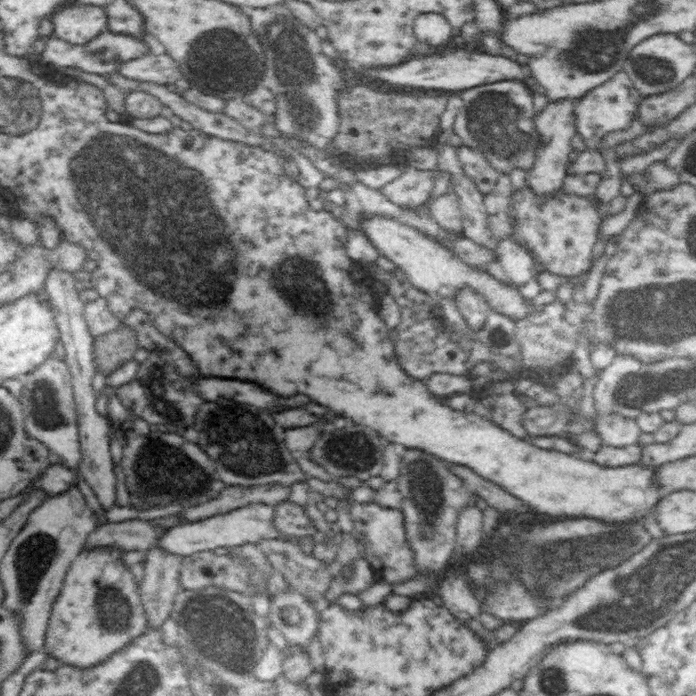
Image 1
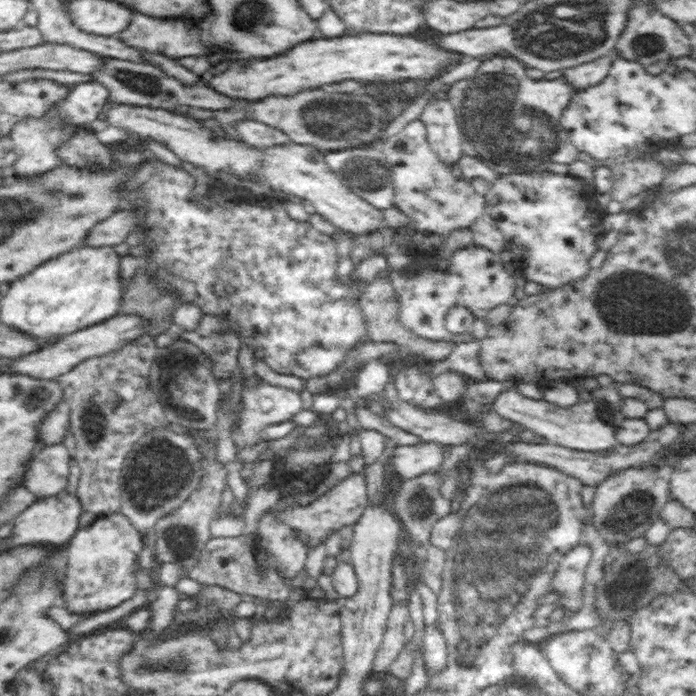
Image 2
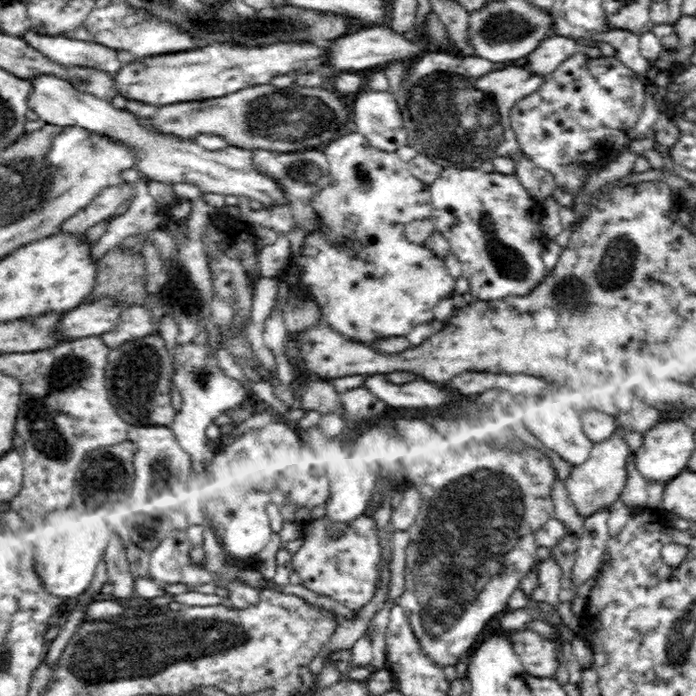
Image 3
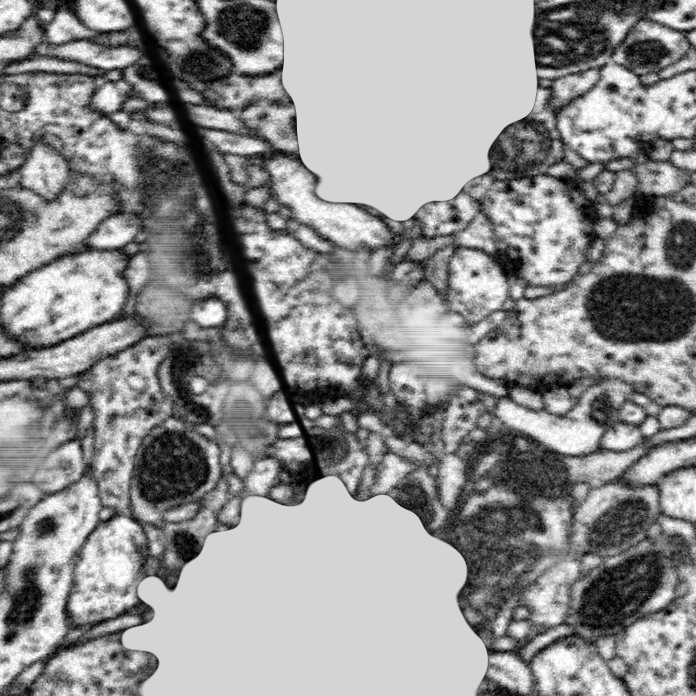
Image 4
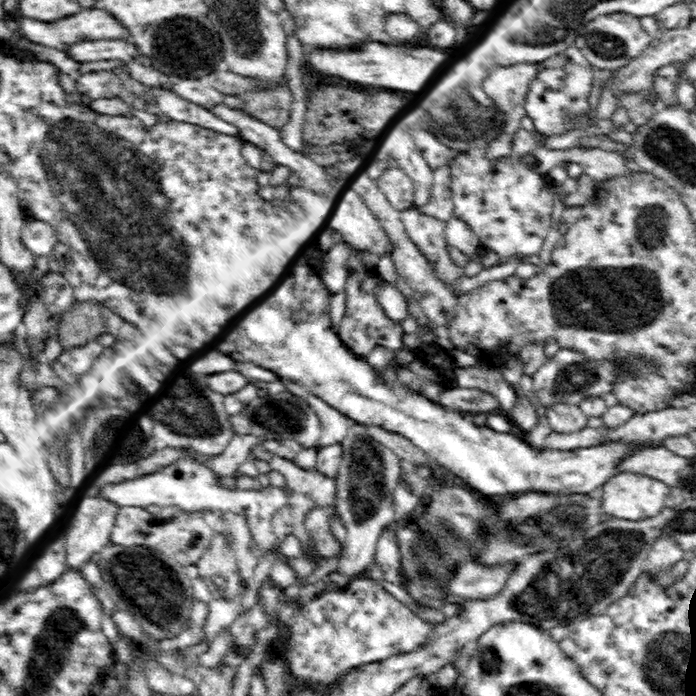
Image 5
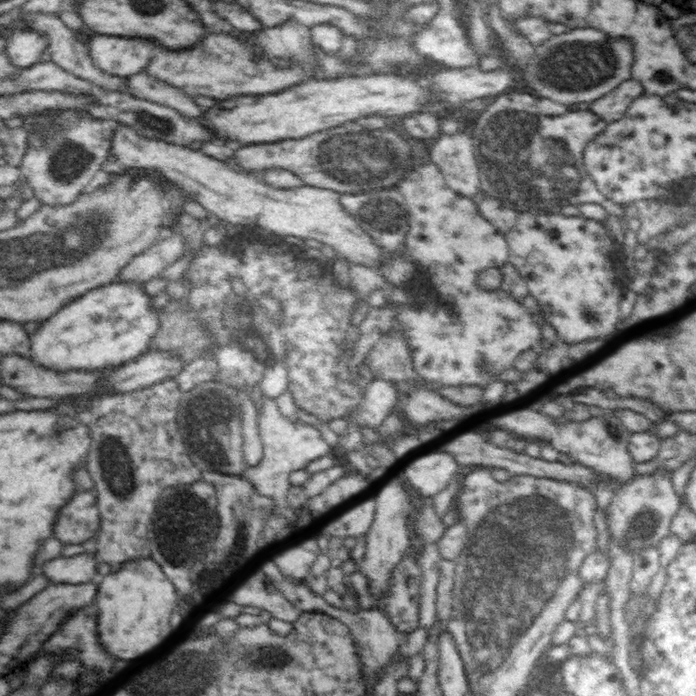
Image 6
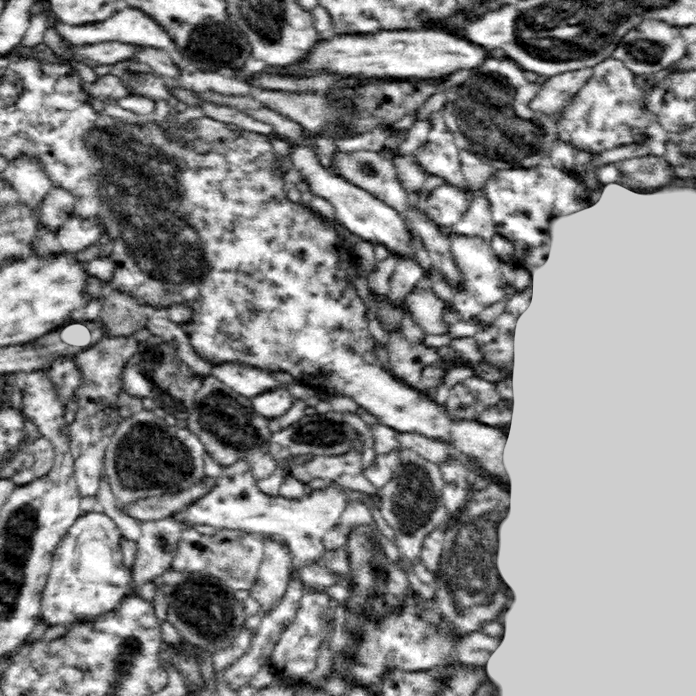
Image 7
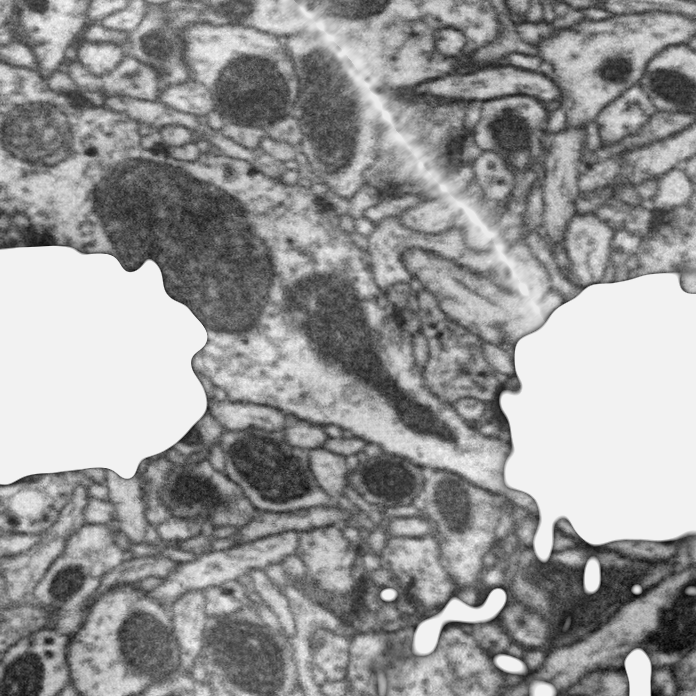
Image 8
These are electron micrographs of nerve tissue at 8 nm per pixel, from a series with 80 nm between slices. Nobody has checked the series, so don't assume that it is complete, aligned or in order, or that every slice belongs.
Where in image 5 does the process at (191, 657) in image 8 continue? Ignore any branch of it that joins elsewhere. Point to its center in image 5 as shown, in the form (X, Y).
(90, 532)

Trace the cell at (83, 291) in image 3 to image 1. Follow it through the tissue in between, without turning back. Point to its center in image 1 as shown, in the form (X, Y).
(17, 338)

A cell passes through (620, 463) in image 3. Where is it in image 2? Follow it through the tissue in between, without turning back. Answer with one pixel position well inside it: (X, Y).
(628, 503)

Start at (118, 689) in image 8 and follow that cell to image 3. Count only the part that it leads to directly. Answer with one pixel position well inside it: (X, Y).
(68, 539)

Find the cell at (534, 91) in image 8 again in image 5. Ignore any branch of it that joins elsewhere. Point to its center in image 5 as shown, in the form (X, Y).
(413, 71)

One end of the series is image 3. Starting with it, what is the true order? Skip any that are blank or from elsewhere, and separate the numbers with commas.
3, 6, 2, 4, 7, 5, 1, 8

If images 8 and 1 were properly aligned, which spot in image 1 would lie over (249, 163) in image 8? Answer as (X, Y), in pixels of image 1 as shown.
(221, 138)

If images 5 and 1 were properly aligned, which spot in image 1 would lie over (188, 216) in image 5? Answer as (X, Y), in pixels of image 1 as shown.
(228, 227)

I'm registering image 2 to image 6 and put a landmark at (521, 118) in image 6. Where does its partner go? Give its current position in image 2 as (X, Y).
(504, 78)

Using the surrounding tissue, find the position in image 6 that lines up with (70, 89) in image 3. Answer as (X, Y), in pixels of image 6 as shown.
(141, 126)

